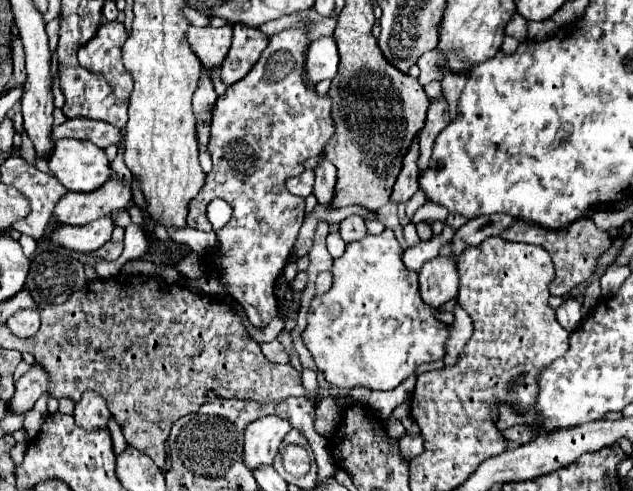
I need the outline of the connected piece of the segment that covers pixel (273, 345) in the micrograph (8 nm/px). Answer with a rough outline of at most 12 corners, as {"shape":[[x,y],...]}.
{"shape":[[277,340],[261,344],[271,362],[289,362],[287,352]]}

